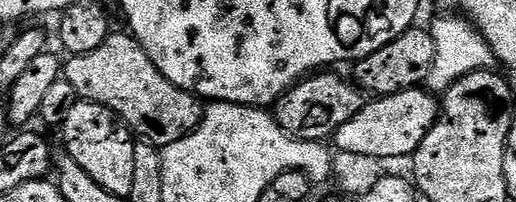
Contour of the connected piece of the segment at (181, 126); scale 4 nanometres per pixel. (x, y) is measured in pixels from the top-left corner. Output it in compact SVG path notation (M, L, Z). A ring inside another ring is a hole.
M113 31L102 47L86 51L86 55L69 56L62 65L63 80L78 91L80 100L98 103L117 113L137 138L157 147L178 143L178 139L190 135L202 123L205 102L170 83L170 79L154 67L150 55L146 55L131 32L123 32Z

